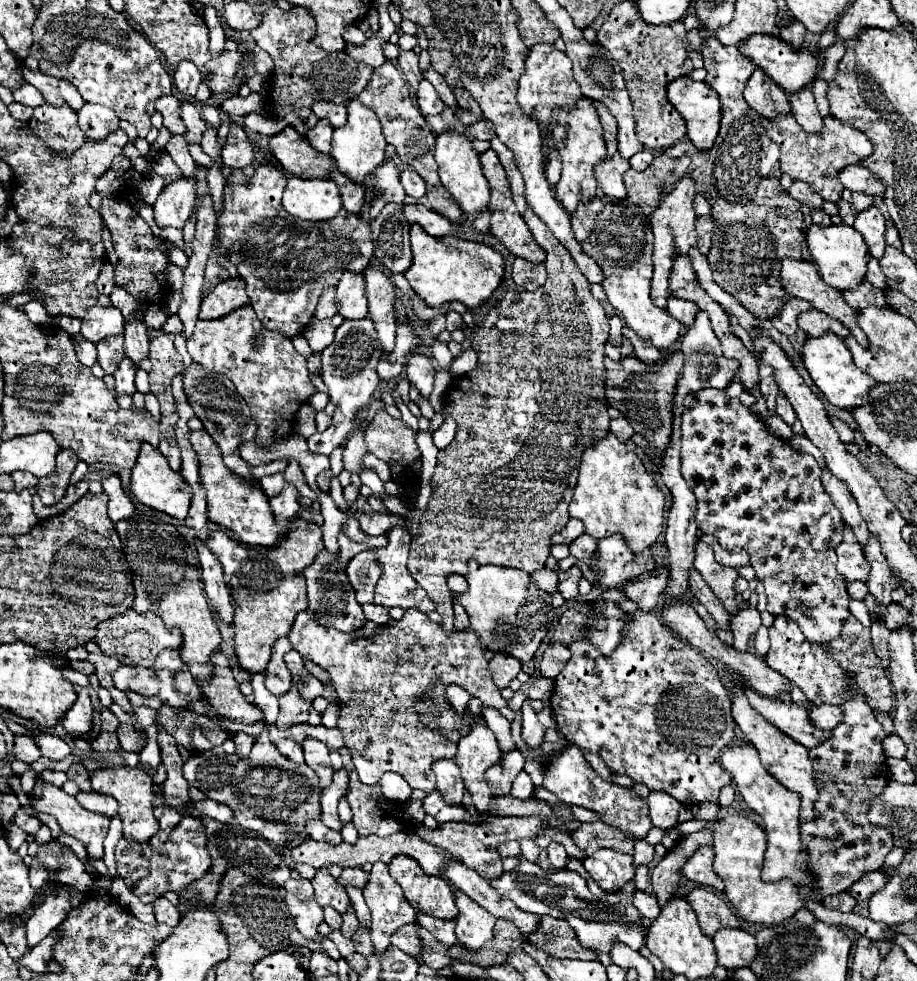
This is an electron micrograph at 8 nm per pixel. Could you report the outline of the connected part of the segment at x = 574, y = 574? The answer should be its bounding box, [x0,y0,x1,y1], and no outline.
[559,566,583,600]

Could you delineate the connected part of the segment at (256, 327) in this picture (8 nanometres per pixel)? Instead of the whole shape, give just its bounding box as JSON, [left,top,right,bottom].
[187,304,317,448]

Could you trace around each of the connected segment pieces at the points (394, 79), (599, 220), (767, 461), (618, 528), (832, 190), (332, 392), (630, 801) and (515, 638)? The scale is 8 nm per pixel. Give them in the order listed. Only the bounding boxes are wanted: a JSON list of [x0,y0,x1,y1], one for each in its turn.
[[359,60,467,224],[571,196,681,348],[681,388,851,642],[569,432,665,552],[765,114,873,202],[307,318,383,456],[543,744,651,840],[459,560,555,662]]

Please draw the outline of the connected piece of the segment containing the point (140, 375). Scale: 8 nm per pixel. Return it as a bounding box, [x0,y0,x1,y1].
[135,368,150,394]

